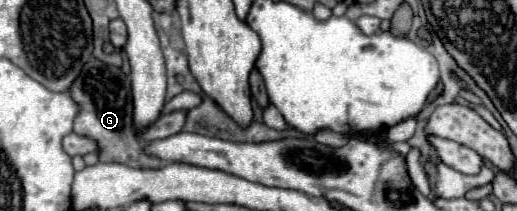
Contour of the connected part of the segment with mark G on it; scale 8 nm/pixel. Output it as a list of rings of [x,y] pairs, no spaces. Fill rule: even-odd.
[[[98,60],[84,64],[82,74],[70,88],[72,98],[80,104],[80,114],[74,120],[74,132],[98,142],[100,162],[120,162],[132,168],[162,168],[162,160],[144,150],[132,128],[132,94],[130,78],[118,66],[110,66]]]

